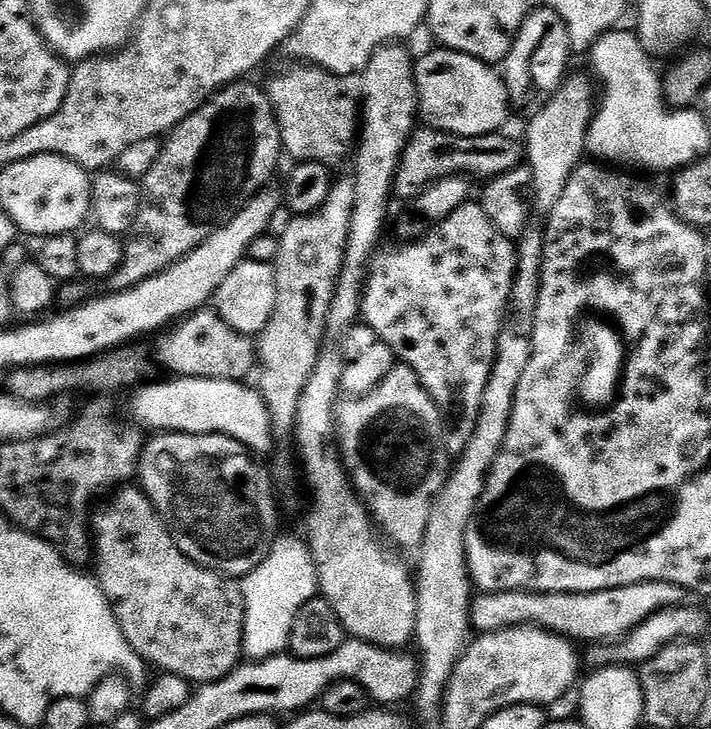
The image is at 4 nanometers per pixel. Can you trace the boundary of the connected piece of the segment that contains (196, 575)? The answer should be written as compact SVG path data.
M121 486L111 493L110 499L104 503L101 503L90 516L90 543L94 553L94 565L96 564L94 579L99 584L102 594L108 599L114 612L114 618L118 622L128 645L144 659L145 665L152 667L153 664L154 667L160 668L156 670L161 673L178 674L178 678L186 678L189 684L193 686L218 682L222 678L226 678L226 674L233 672L244 656L244 595L239 583L233 577L213 572L211 568L204 568L201 564L195 564L189 556L182 554L182 550L174 542L168 525L160 517L148 495L139 487Z

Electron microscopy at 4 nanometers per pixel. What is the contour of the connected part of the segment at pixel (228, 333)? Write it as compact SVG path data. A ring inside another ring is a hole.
M208 306L193 312L190 316L185 316L175 327L165 331L160 338L161 340L156 344L154 360L157 365L160 363L168 374L243 381L248 378L244 376L250 375L251 372L253 375L258 364L253 337L244 336L226 326L220 315Z

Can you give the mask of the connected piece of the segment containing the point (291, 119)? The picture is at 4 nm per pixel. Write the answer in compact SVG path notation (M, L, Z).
M303 62L297 63L296 68L288 68L280 72L269 84L266 84L266 95L272 104L272 113L276 116L276 127L280 130L280 142L285 153L297 156L297 161L313 160L324 164L329 170L349 159L354 148L354 139L358 132L358 104L351 100L340 89L341 81L331 72L322 70L313 65Z

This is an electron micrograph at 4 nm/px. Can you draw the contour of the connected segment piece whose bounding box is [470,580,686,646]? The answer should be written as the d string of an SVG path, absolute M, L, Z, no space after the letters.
M661 580L597 592L485 592L473 599L470 619L473 629L480 634L531 624L567 636L573 642L585 640L588 646L596 646L601 642L621 639L646 622L646 618L667 608L683 605L684 599L686 593L683 588Z

